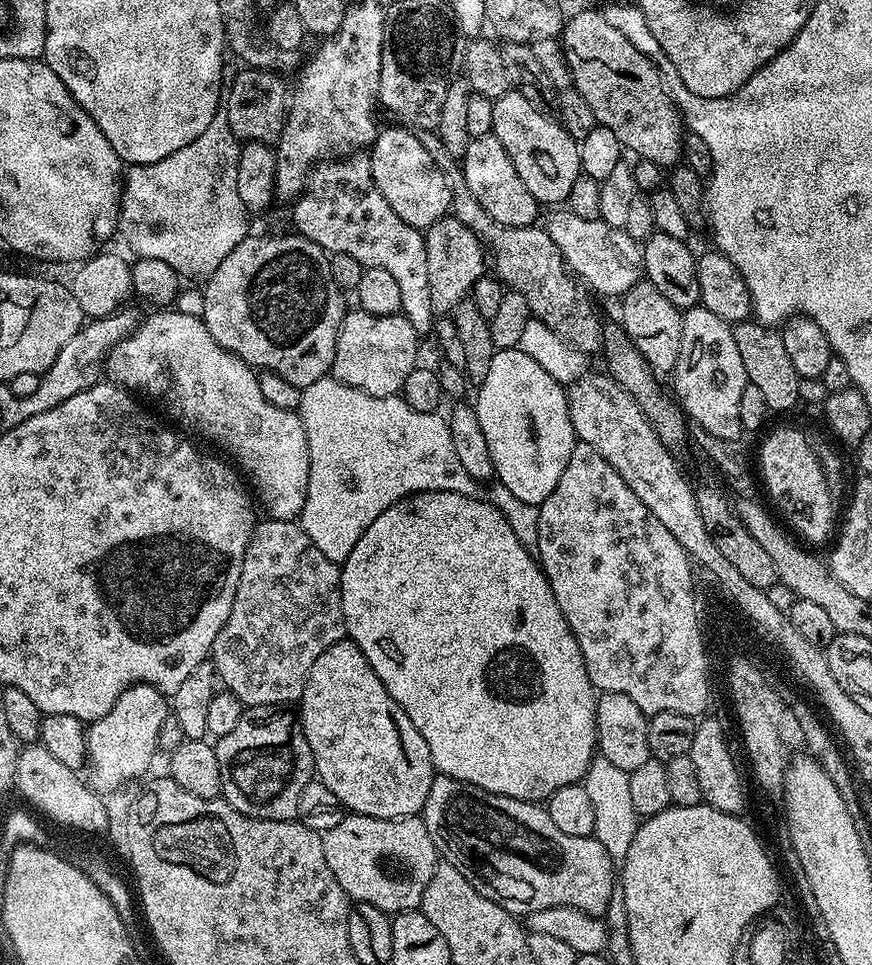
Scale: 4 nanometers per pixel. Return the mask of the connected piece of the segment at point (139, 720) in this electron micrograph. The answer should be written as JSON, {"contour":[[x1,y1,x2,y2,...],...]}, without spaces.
{"contour":[[133,684,116,699,116,704,105,716,99,720,91,721,88,733,88,758,87,763,92,764,92,780,95,791,100,794,112,792,115,788,123,786,127,780,140,776,152,764,152,755,157,755,158,730,162,730,162,722,170,714,170,704,165,693,153,684]]}

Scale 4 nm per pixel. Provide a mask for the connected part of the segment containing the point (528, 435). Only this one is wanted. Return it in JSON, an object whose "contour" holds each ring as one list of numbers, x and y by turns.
{"contour":[[501,348,494,352,489,374,475,394,474,407,490,446,495,479,514,498,540,505,558,486,578,442,565,385,550,378,521,348]]}

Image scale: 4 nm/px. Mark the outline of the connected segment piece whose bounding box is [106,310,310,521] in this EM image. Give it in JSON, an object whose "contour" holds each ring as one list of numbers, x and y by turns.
{"contour":[[176,310,153,311,156,312,153,314,153,316,148,316,145,318,145,320,143,317,143,319,141,319,139,323,137,323,134,331,132,331,132,333,129,334,129,336,125,340,120,340,119,342,117,342,116,345,112,347,112,351,108,353,108,358,106,361,107,375,109,372,109,374,112,375,109,377,111,377,111,379,115,381,115,383,129,390,137,390,136,388,141,388,142,391,149,392,149,394,152,396,157,396,157,398,160,399,161,402,164,403,166,407,168,408,176,407,177,410,180,411,181,418,184,419,185,422,188,423,189,426,192,427,194,431,201,432,201,434,204,435,206,439,213,440,213,442,216,443,218,447,225,448,225,450,228,451,229,454,233,456,233,458,231,457,231,459,234,461,235,467,239,469,239,471,243,473,245,477,247,477,246,475,248,475,249,478,252,479,253,485,251,484,251,487,254,489,254,492,255,492,254,487,256,487,256,492,258,495,260,495,260,500,262,503,264,503,265,510,268,511,265,513,267,513,267,515,271,517,271,519,295,521,297,517,299,517,300,512,304,508,304,503,306,502,306,494,308,493,308,475,310,474,310,454,308,453,308,443,306,442,306,430,304,429,304,423,301,422,299,415,297,415,295,411,289,410,287,408,279,408,278,406,274,406,270,402,266,402,266,398,262,398,262,390,260,389,260,387,258,386,258,382,256,381,257,373,253,371,253,369,249,367,249,365,245,364,243,360,239,360,238,357,233,352,228,352,222,346,218,346,218,342,214,342,214,338,210,334,210,330,207,328,207,326,204,325,203,319,201,319,199,315,191,316,191,314,188,312,172,312,172,311,176,311]]}

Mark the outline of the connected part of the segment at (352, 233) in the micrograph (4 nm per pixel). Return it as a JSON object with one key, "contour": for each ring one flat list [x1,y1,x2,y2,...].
{"contour":[[348,154,345,160,328,158,313,167,304,190,296,197,292,208,292,222,299,235,313,240,325,252,331,254,350,254,350,258,358,258,365,268,381,268,398,281,402,289,402,306,400,312,410,322,417,337,431,333,434,328,434,309,430,302,430,290,426,278,426,242,424,232,410,226,390,210,390,202,382,198,378,186,372,177,372,161,364,154]]}

